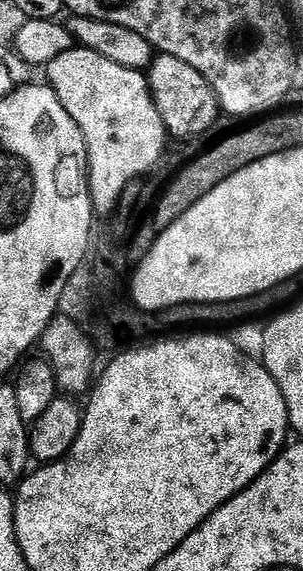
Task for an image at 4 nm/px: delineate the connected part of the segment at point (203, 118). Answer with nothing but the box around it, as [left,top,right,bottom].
[148,54,220,138]

